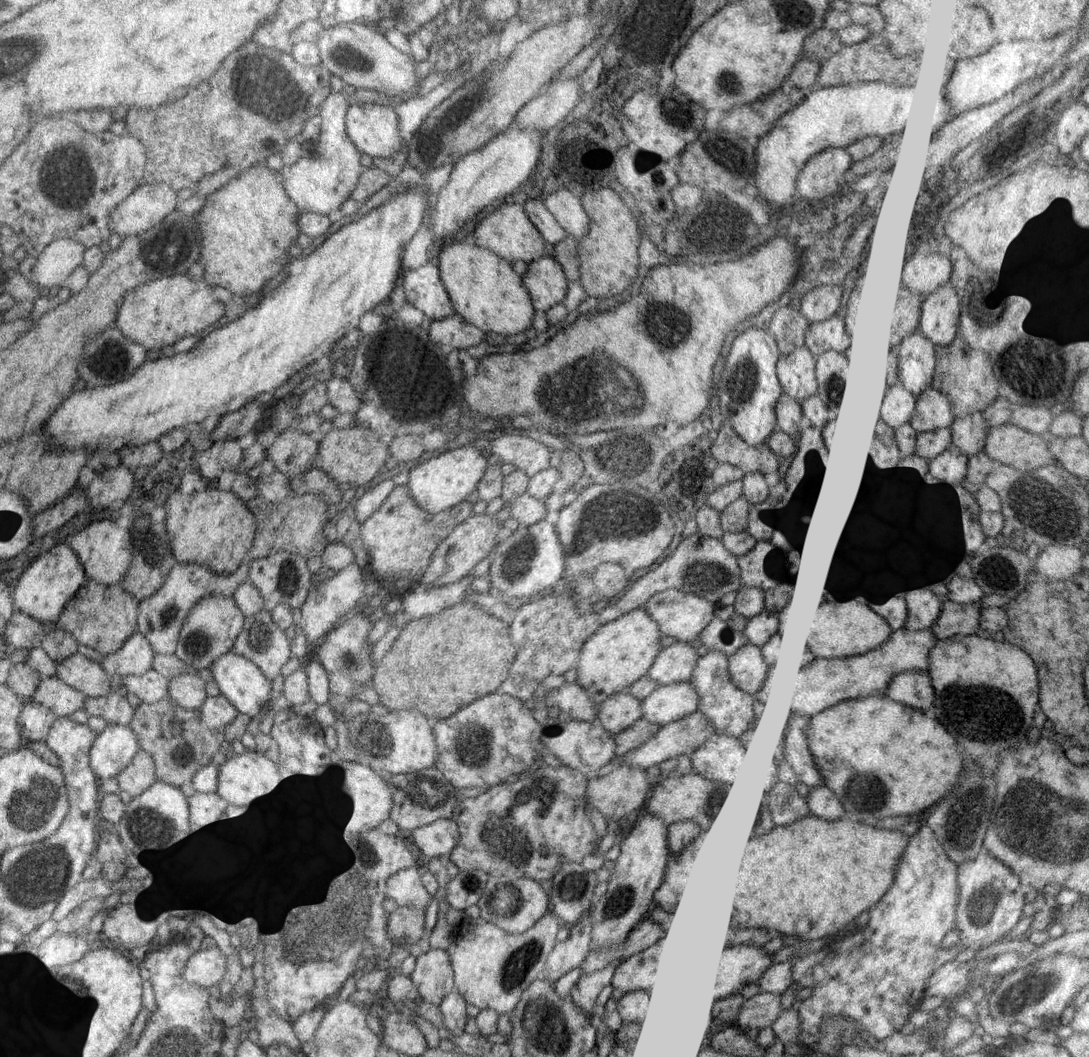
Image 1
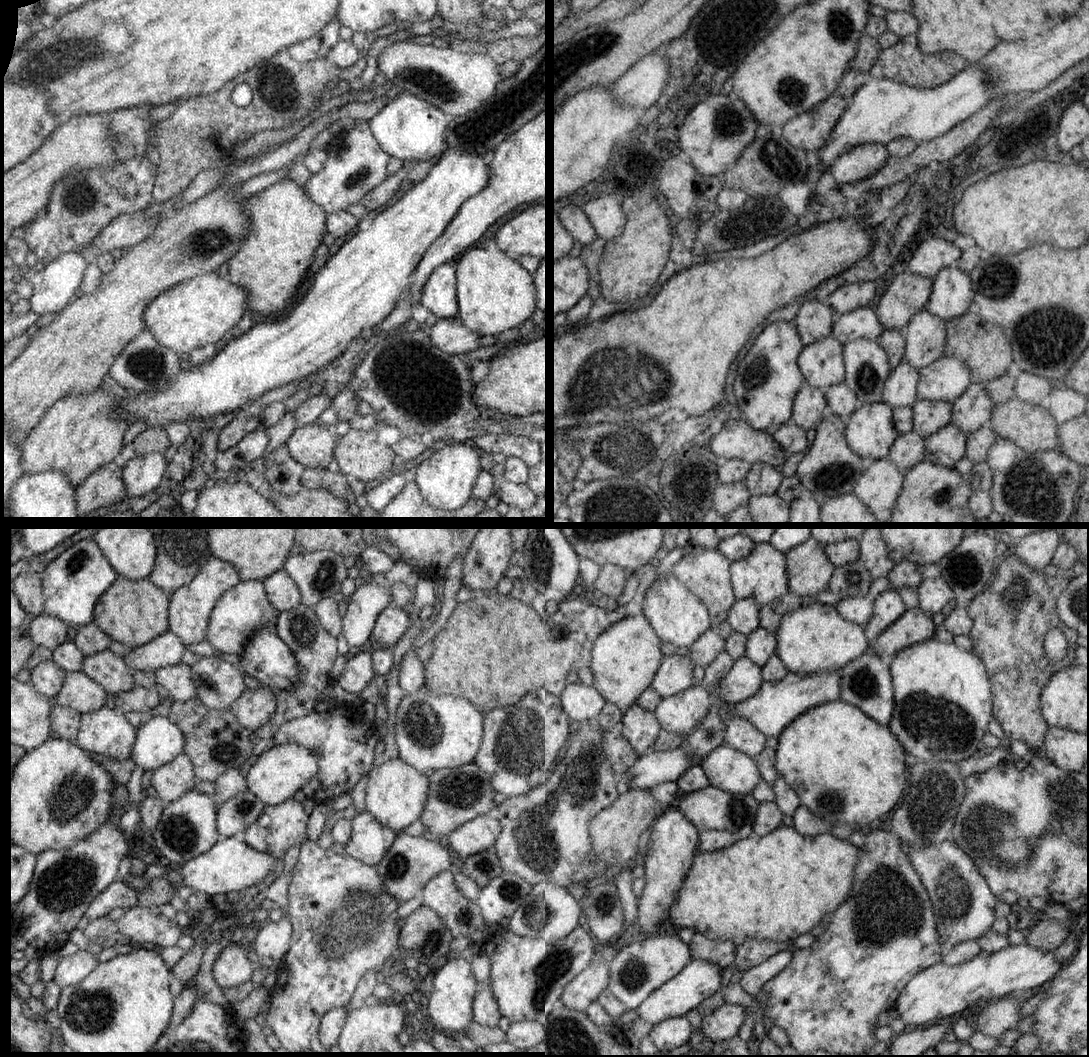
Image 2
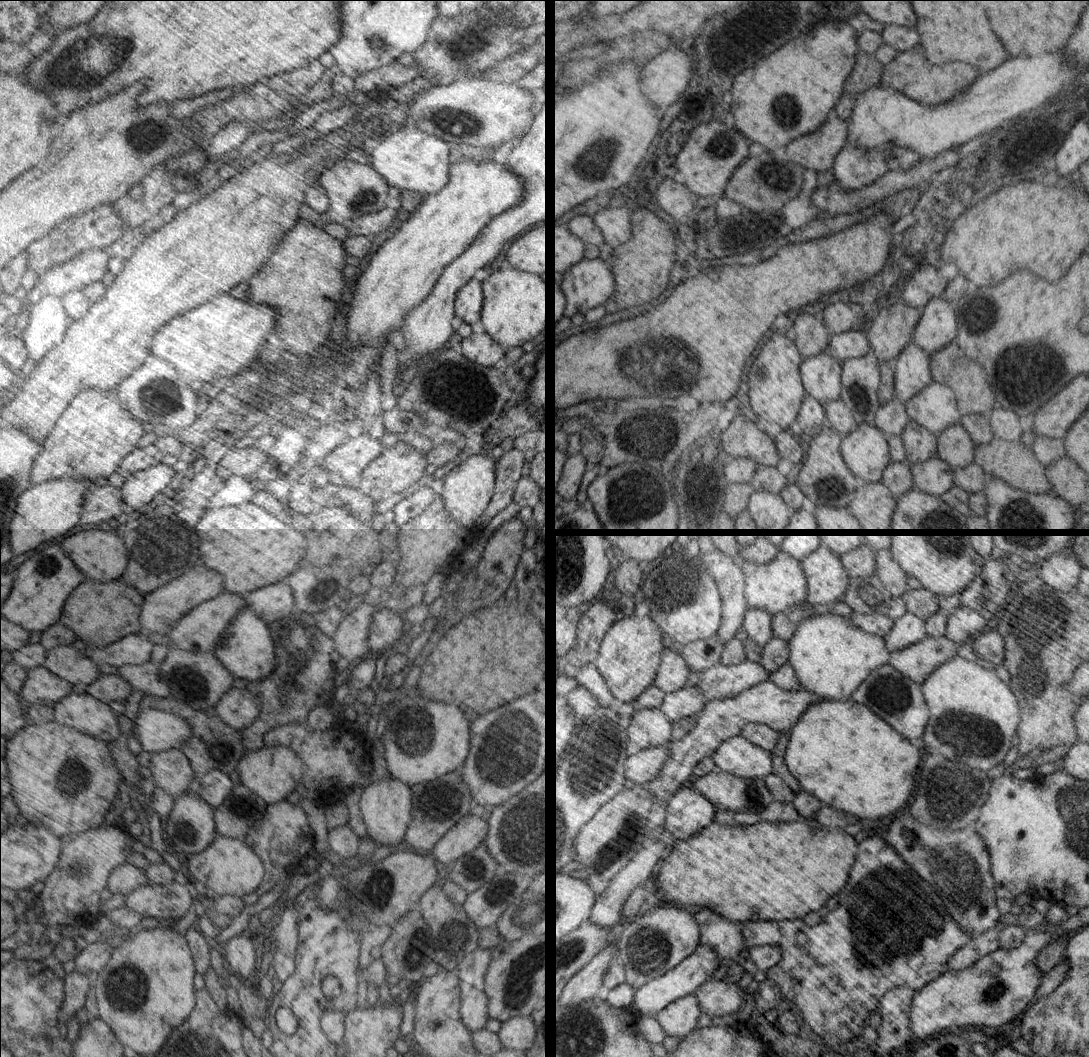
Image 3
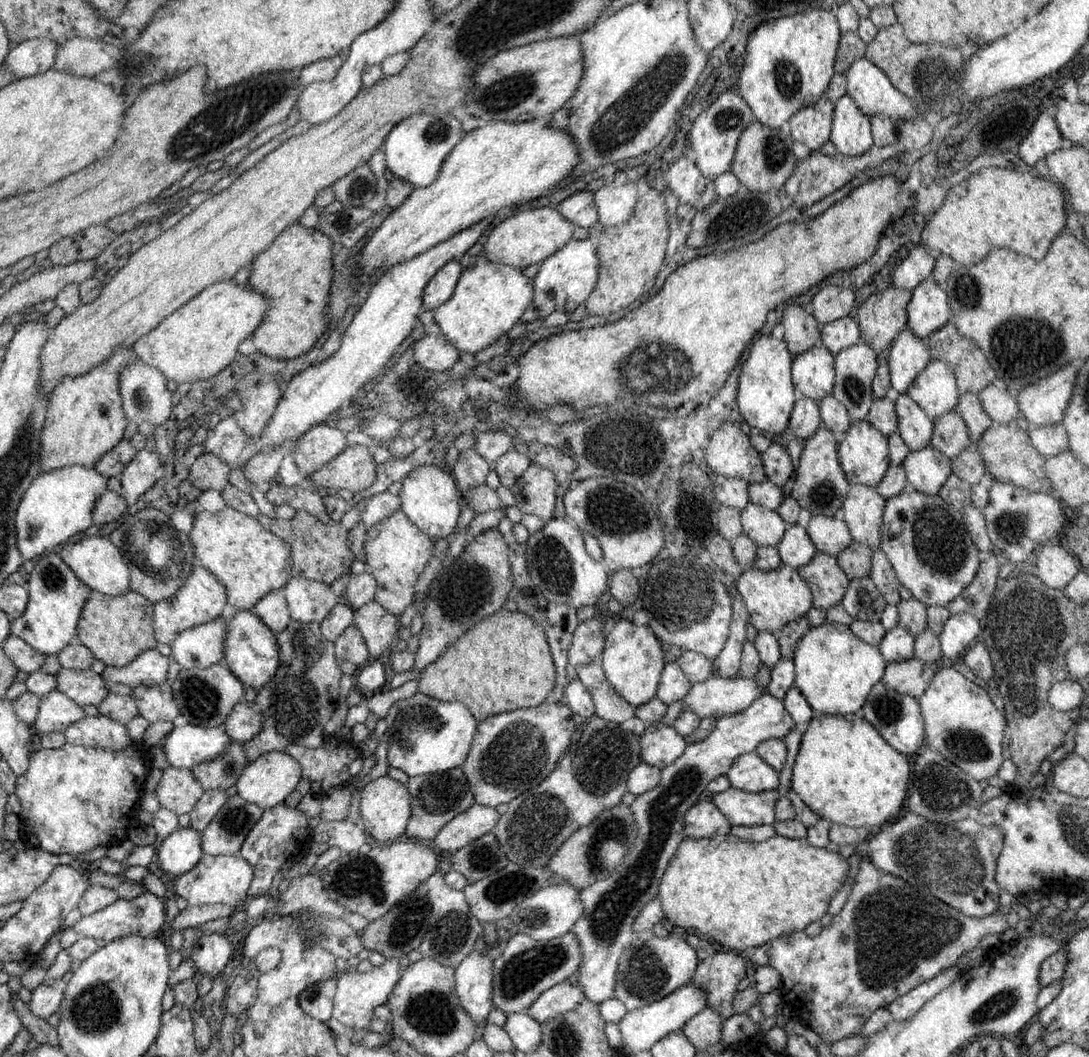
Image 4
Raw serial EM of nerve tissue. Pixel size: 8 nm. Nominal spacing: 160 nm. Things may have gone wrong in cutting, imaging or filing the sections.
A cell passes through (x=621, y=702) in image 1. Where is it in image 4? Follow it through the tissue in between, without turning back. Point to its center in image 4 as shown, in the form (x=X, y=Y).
(x=661, y=745)

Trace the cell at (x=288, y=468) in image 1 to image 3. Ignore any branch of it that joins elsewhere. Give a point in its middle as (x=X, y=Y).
(x=348, y=460)

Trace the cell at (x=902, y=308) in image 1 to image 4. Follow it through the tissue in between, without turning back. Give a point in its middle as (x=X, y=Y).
(x=879, y=321)

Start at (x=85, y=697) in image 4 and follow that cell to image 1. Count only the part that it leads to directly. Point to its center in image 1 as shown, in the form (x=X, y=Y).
(x=82, y=672)

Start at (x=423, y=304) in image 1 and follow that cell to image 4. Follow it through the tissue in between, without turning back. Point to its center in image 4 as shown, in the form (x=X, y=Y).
(x=439, y=292)

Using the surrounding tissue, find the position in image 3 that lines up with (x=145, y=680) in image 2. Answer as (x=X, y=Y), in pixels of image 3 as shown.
(x=119, y=673)

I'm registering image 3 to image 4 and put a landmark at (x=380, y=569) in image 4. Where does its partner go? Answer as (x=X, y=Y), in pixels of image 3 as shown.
(x=399, y=566)

